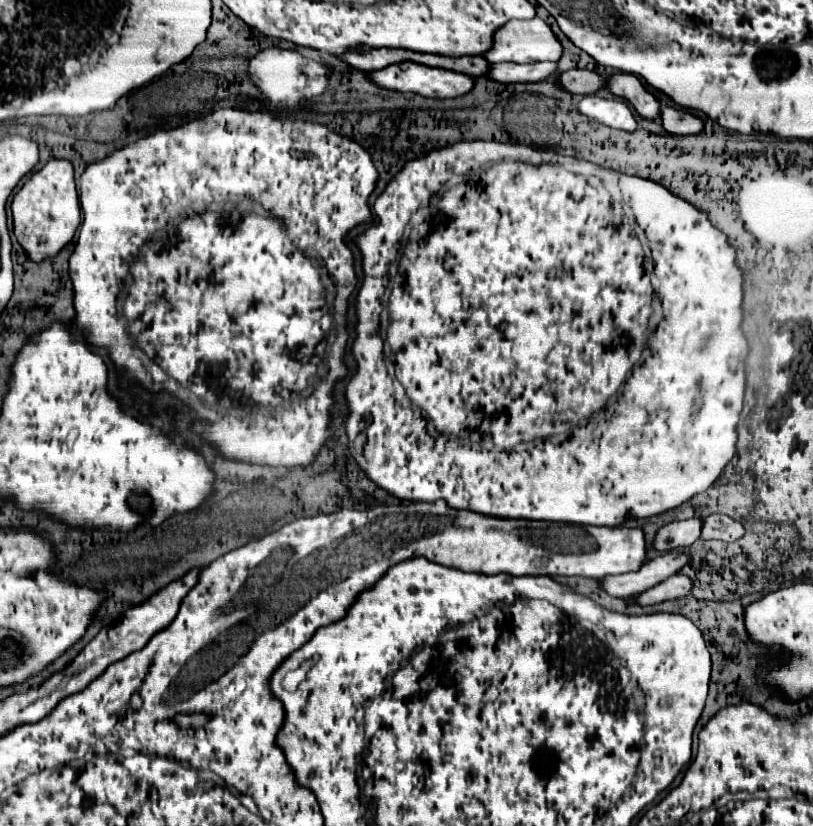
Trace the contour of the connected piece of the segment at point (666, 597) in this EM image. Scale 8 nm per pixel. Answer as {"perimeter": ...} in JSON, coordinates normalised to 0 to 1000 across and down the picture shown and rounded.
{"perimeter":[[[827,696],[824,701],[812,703],[807,711],[800,711],[797,715],[790,715],[785,720],[780,720],[780,730],[782,732],[807,732],[814,728],[827,728],[827,725],[839,725],[849,720],[849,711],[851,711],[851,701],[844,696]]]}

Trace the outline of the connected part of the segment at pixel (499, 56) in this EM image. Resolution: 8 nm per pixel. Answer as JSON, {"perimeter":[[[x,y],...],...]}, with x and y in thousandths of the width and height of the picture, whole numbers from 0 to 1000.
{"perimeter":[[[657,21],[652,25],[630,23],[622,30],[617,30],[608,40],[605,57],[593,69],[600,71],[600,76],[617,76],[617,74],[630,74],[630,76],[662,76],[662,74],[686,74],[689,67],[691,67],[691,54],[681,45],[679,35],[664,21]]]}

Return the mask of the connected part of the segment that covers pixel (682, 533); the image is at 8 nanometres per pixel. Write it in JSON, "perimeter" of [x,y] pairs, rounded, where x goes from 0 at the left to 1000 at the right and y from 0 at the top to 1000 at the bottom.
{"perimeter":[[[861,628],[829,631],[812,638],[804,648],[802,662],[809,667],[829,667],[851,660],[861,648]]]}

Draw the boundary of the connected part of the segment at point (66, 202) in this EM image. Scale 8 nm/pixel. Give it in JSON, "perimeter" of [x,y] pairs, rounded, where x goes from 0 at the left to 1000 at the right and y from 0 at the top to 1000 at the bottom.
{"perimeter":[[[64,192],[64,195],[59,195],[52,205],[47,205],[47,207],[42,207],[39,212],[37,212],[37,217],[33,219],[33,214],[31,213],[21,224],[20,229],[25,229],[20,236],[17,234],[12,237],[9,249],[9,274],[11,278],[11,283],[16,294],[16,304],[17,304],[17,292],[20,294],[25,294],[27,297],[27,301],[32,304],[32,309],[34,309],[34,314],[37,316],[44,316],[44,318],[49,318],[49,316],[54,316],[54,314],[64,314],[64,311],[69,311],[71,306],[74,306],[74,301],[76,299],[81,299],[86,292],[89,292],[89,287],[91,287],[91,282],[93,282],[93,275],[98,272],[98,243],[96,243],[96,231],[93,231],[93,222],[91,222],[91,205],[89,205],[89,200],[86,200],[86,195],[81,195],[81,192]]]}

